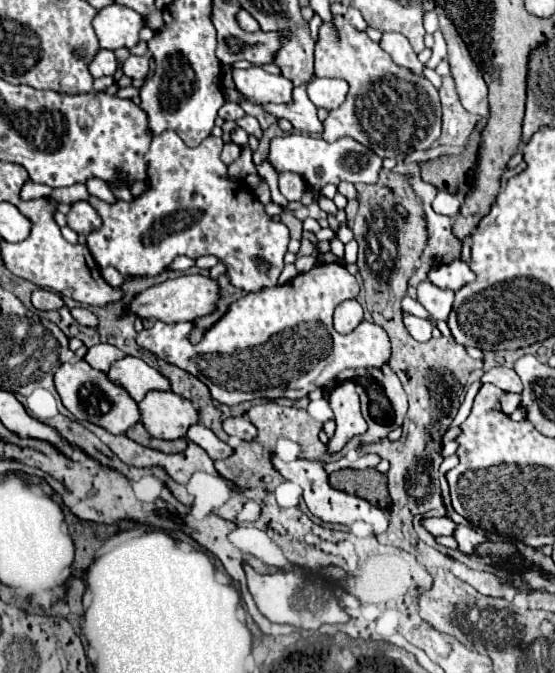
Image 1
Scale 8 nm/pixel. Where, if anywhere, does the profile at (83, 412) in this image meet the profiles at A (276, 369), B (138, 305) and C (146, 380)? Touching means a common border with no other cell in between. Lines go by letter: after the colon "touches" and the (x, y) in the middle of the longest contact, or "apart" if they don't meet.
A: apart
B: apart
C: touches (122, 386)

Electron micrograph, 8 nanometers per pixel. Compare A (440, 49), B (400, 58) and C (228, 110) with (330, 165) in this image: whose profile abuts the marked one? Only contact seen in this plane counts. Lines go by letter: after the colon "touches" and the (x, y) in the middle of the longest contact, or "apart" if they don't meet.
A: apart
B: apart
C: apart

